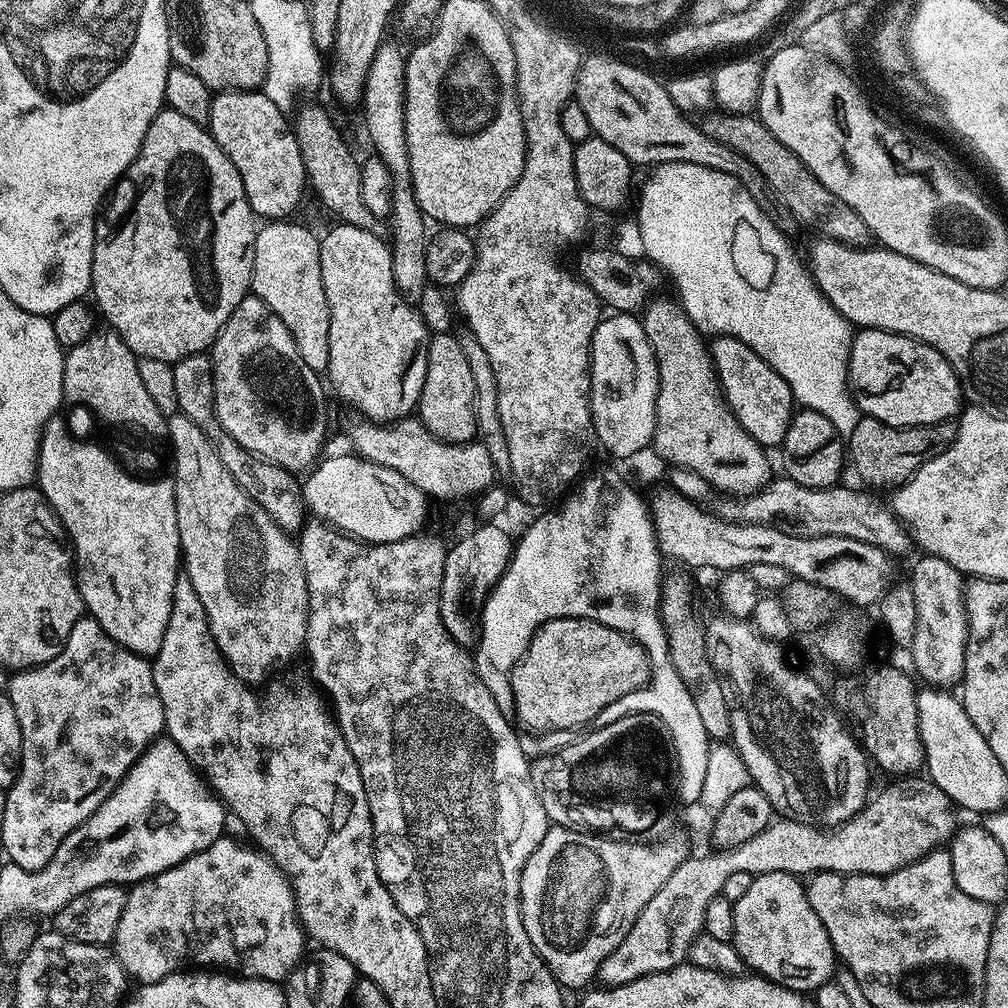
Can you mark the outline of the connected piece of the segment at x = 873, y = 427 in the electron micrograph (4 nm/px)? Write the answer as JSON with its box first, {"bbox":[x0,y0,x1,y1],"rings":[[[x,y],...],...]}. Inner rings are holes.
{"bbox":[846,415,956,489],"rings":[[[861,415],[858,426],[846,437],[846,452],[850,464],[868,484],[876,488],[895,489],[904,484],[926,462],[942,454],[956,440],[955,419],[943,420],[940,424],[923,424],[917,428],[886,426],[878,418]]]}

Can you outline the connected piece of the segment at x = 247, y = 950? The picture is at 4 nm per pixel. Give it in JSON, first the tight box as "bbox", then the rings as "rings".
{"bbox":[114,834,306,984],"rings":[[[227,834],[206,850],[195,852],[193,856],[187,856],[181,864],[175,864],[173,868],[168,868],[164,872],[159,872],[156,876],[151,876],[148,880],[142,880],[138,884],[131,885],[127,889],[126,910],[122,910],[122,918],[118,918],[118,930],[114,941],[114,951],[118,962],[124,968],[129,977],[132,976],[140,984],[153,984],[162,978],[166,978],[170,973],[177,971],[184,966],[211,966],[216,970],[227,970],[232,974],[239,974],[244,978],[255,978],[257,980],[270,980],[273,982],[287,981],[293,972],[299,969],[305,959],[304,940],[306,933],[301,925],[300,917],[296,912],[296,893],[288,879],[276,864],[269,860],[263,852],[255,847],[247,848],[244,842],[233,838]]]}

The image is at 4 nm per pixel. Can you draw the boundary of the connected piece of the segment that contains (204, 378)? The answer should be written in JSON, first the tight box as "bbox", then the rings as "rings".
{"bbox":[172,352,306,534],"rings":[[[199,352],[176,361],[172,365],[172,369],[174,370],[174,386],[178,393],[180,412],[186,418],[190,418],[190,422],[194,422],[194,426],[198,426],[198,430],[202,430],[206,434],[206,438],[214,446],[218,458],[222,458],[222,466],[226,466],[226,470],[230,470],[234,482],[238,482],[238,486],[242,486],[242,490],[246,494],[250,494],[250,498],[254,498],[254,502],[258,502],[262,506],[262,510],[266,510],[266,514],[270,514],[284,532],[289,534],[299,533],[306,523],[306,509],[302,499],[301,481],[293,473],[285,471],[284,468],[279,468],[276,464],[271,464],[268,460],[262,460],[254,453],[248,452],[238,442],[234,442],[234,438],[230,438],[230,434],[226,434],[226,430],[220,425],[220,420],[216,417],[211,359],[205,353]]]}

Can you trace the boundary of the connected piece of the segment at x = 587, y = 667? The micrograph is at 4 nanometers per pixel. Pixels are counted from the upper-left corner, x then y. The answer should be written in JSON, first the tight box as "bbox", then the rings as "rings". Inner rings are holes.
{"bbox":[512,616,652,732],"rings":[[[563,616],[562,618],[558,618],[557,620],[551,620],[550,622],[546,622],[541,628],[538,629],[538,631],[534,634],[534,638],[530,642],[530,646],[527,648],[526,651],[524,651],[524,656],[521,658],[520,661],[516,663],[514,666],[514,670],[512,671],[512,708],[514,709],[514,713],[516,712],[515,719],[518,721],[520,719],[519,727],[521,729],[529,728],[532,732],[568,732],[571,730],[571,728],[580,728],[583,726],[583,724],[591,725],[593,722],[591,720],[596,720],[599,718],[600,715],[603,714],[604,711],[607,710],[607,708],[611,709],[614,705],[618,703],[620,700],[624,700],[626,698],[626,694],[634,694],[635,692],[639,692],[641,688],[645,687],[647,685],[648,681],[652,678],[652,667],[650,666],[650,662],[648,661],[648,655],[646,654],[646,650],[643,646],[640,645],[640,643],[637,642],[637,640],[633,640],[627,636],[624,635],[624,633],[619,632],[618,630],[614,630],[610,626],[606,626],[602,622],[598,622],[597,620],[589,620],[587,616]]]}

